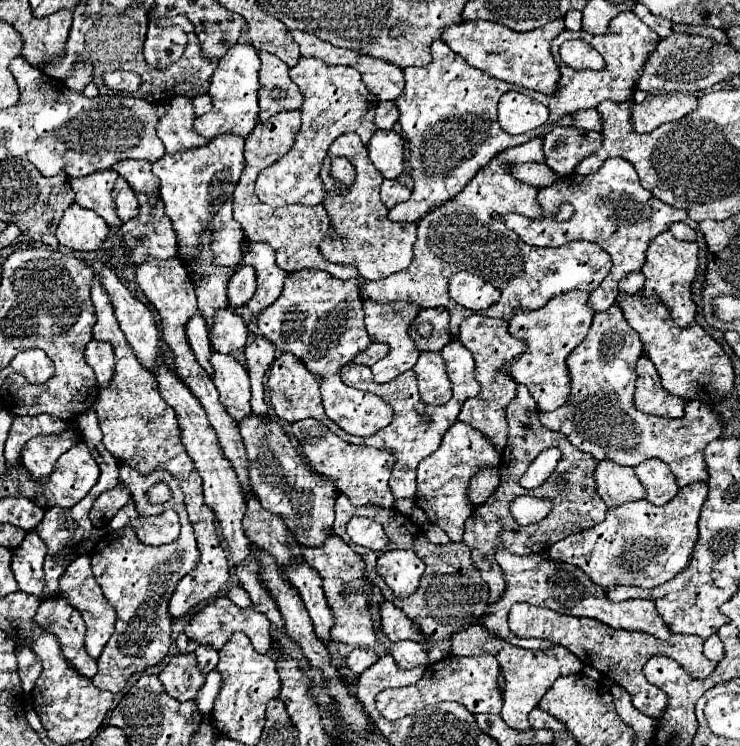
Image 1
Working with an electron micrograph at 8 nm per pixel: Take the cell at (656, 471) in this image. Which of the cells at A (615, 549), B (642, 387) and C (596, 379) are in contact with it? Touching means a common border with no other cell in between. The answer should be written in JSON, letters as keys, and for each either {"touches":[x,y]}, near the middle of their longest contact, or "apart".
{"A":{"touches":[664,503]},"B":"apart","C":{"touches":[666,464]}}

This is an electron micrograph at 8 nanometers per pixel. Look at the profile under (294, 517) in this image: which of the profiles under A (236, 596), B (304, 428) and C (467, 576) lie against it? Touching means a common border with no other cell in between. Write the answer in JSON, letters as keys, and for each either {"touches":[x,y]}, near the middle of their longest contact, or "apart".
{"A":"apart","B":{"touches":[328,479]},"C":{"touches":[334,513]}}

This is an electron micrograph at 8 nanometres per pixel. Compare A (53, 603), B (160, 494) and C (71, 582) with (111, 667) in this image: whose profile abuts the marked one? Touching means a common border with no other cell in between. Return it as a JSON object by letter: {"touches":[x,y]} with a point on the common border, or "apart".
{"A":{"touches":[97,669]},"B":{"touches":[154,485]},"C":{"touches":[107,601]}}

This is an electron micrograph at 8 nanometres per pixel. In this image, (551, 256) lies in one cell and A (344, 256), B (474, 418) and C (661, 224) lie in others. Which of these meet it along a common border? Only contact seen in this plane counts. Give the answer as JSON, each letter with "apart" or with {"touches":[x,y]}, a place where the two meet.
{"A":{"touches":[409,262]},"B":{"touches":[493,317]},"C":{"touches":[554,247]}}

